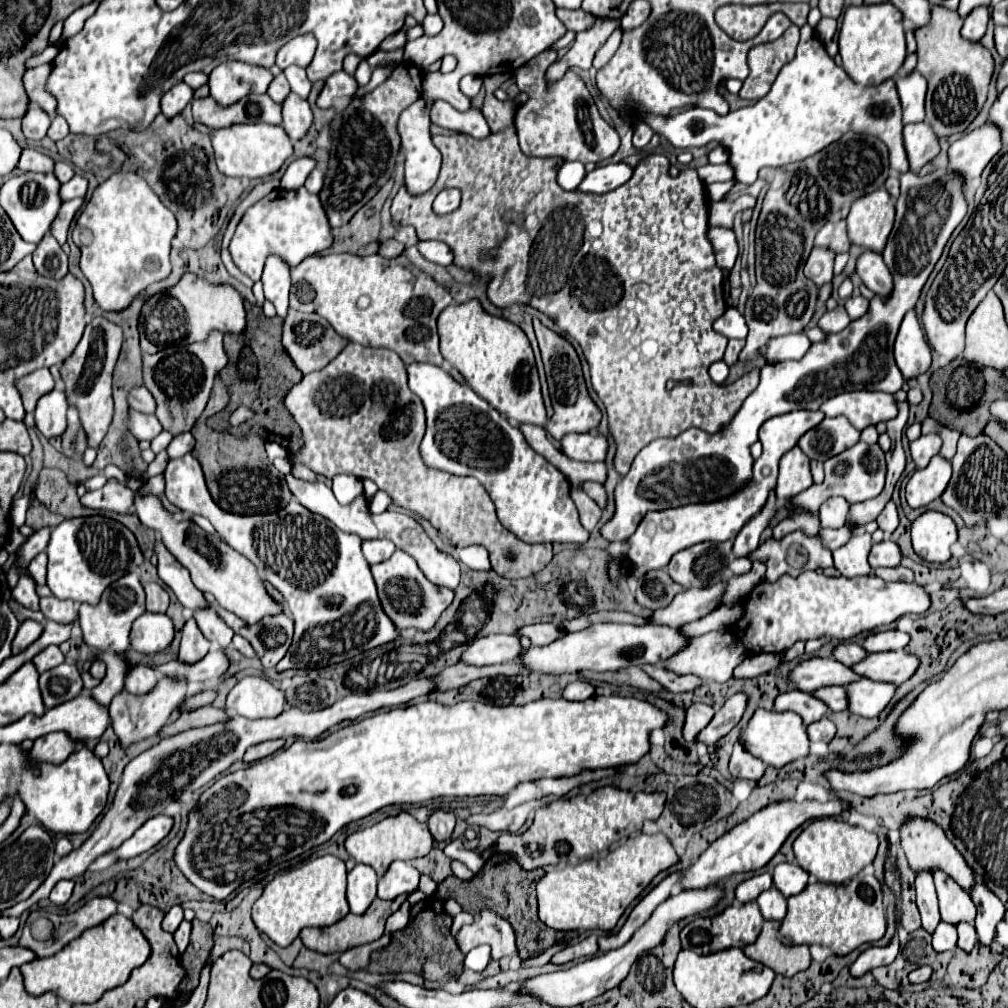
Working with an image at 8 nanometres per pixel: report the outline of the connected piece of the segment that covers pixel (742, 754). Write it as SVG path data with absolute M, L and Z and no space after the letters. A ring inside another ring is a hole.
M741 741L735 743L733 753L731 753L731 761L729 761L729 773L733 777L739 779L753 779L757 781L765 771L765 763L757 757L753 757L751 753L745 751L745 747L741 745Z

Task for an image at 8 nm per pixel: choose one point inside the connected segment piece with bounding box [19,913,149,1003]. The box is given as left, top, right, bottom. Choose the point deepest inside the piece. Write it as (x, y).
(103, 957)

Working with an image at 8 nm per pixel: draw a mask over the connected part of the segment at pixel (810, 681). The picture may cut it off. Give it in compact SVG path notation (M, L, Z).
M831 657L805 659L789 673L789 683L807 693L823 685L847 685L855 679L861 679L861 677L855 675L849 667L835 663L835 659Z

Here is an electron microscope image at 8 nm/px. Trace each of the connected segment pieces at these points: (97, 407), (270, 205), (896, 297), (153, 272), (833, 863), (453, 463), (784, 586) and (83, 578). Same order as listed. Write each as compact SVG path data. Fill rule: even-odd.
M95 317L87 323L85 333L73 353L61 365L63 393L67 395L69 407L79 411L79 421L87 433L87 447L99 447L101 439L107 433L107 427L113 417L113 399L111 399L111 373L119 355L123 335L121 327L107 321L105 317Z
M279 187L269 195L265 195L263 199L259 199L253 207L249 207L243 213L235 229L235 235L229 243L229 251L235 265L245 275L249 275L251 279L259 279L263 271L263 259L267 255L275 253L287 265L295 267L305 257L331 247L331 243L333 243L333 235L331 235L325 211L319 203L319 197L307 193L303 187L293 191Z
M937 169L925 177L899 173L899 185L901 195L897 199L895 227L883 251L885 265L891 269L895 281L891 299L881 301L879 297L873 297L869 311L861 319L851 321L839 333L827 333L827 337L819 343L811 343L809 351L799 361L763 365L757 389L743 401L735 419L721 433L707 435L705 431L691 427L677 437L655 439L643 447L637 453L629 473L621 477L615 487L615 513L601 527L603 539L627 541L647 511L661 511L687 503L705 503L731 495L735 487L741 487L747 479L751 479L753 457L749 447L757 441L757 431L763 421L795 409L819 409L823 401L845 391L867 389L897 393L901 389L903 377L899 375L891 355L899 323L917 303L947 239L965 217L967 203L963 197L961 179L943 169Z
M115 173L97 185L71 237L81 249L81 271L89 279L95 301L103 311L125 309L143 287L171 273L169 251L175 231L175 215L137 173Z
M835 817L815 819L811 821L795 839L793 851L797 863L811 875L815 875L821 883L840 885L855 877L865 865L873 863L877 853L879 839L875 833L865 831L863 827L853 827Z
M413 363L407 367L407 375L409 389L423 401L425 407L427 431L419 445L419 453L427 467L453 475L475 477L493 499L501 525L507 525L507 529L525 543L585 543L589 539L589 531L579 523L577 507L569 497L567 477L559 469L551 467L547 459L539 457L539 453L529 447L517 427L511 427L509 421L485 399L481 399L471 387L459 385L443 367Z
M803 571L799 577L783 575L775 583L761 581L749 593L747 603L745 603L745 615L733 625L733 633L737 639L743 641L743 645L747 647L749 653L783 653L799 639L809 641L809 639L827 635L829 639L843 641L843 639L859 635L863 631L873 631L875 627L889 625L895 619L899 619L901 615L923 613L929 609L929 605L931 605L929 593L917 583L905 583L905 581L885 583L883 579L879 579L875 575L873 577L871 575L855 577L855 579L825 577L823 573L817 573L817 571Z
M101 515L67 519L53 529L47 545L47 587L59 599L93 605L109 583L123 577L131 565L139 565L141 561L143 553L135 535L121 523Z

